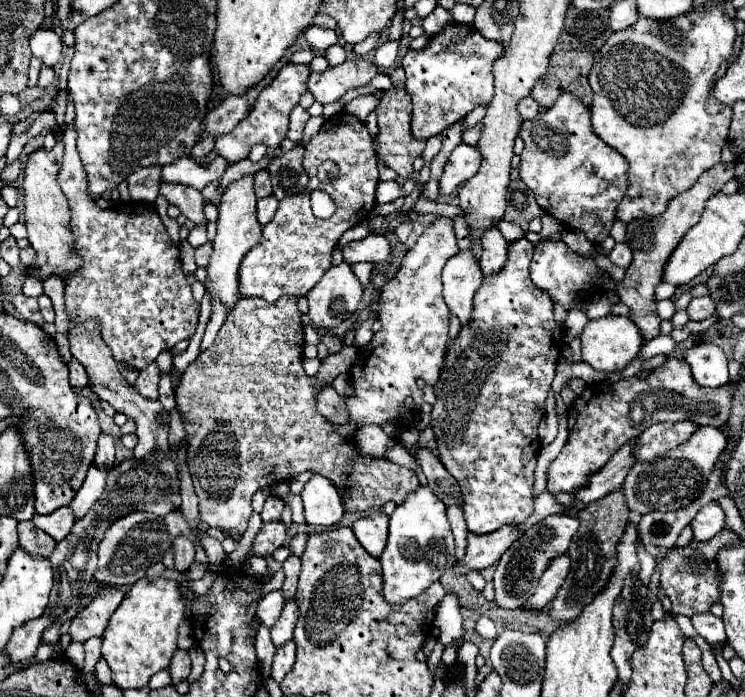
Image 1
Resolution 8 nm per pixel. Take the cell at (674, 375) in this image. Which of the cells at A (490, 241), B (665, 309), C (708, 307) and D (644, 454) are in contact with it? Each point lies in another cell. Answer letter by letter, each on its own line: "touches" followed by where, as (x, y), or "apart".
A: apart
B: apart
C: apart
D: touches (665, 421)

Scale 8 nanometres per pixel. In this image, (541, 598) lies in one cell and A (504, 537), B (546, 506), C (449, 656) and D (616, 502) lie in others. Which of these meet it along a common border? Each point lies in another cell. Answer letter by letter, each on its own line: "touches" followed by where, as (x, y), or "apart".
A: apart
B: apart
C: apart
D: touches (565, 579)

